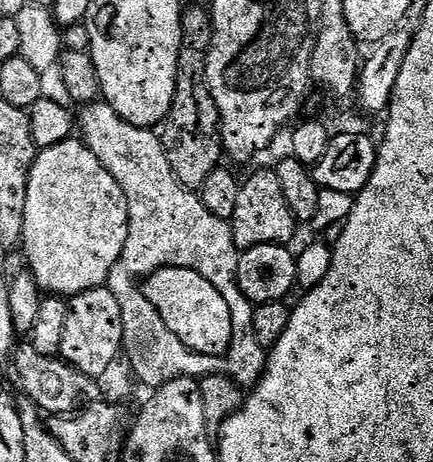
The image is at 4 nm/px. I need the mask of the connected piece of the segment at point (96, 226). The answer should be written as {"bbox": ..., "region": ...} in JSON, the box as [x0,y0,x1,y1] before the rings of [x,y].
{"bbox":[21,138,130,298],"region":[[[70,138],[52,148],[44,148],[36,155],[25,200],[21,252],[27,255],[26,267],[44,293],[74,298],[90,288],[104,287],[123,257],[130,233],[127,199],[117,178],[97,162],[97,154],[93,154],[82,139]]]}

